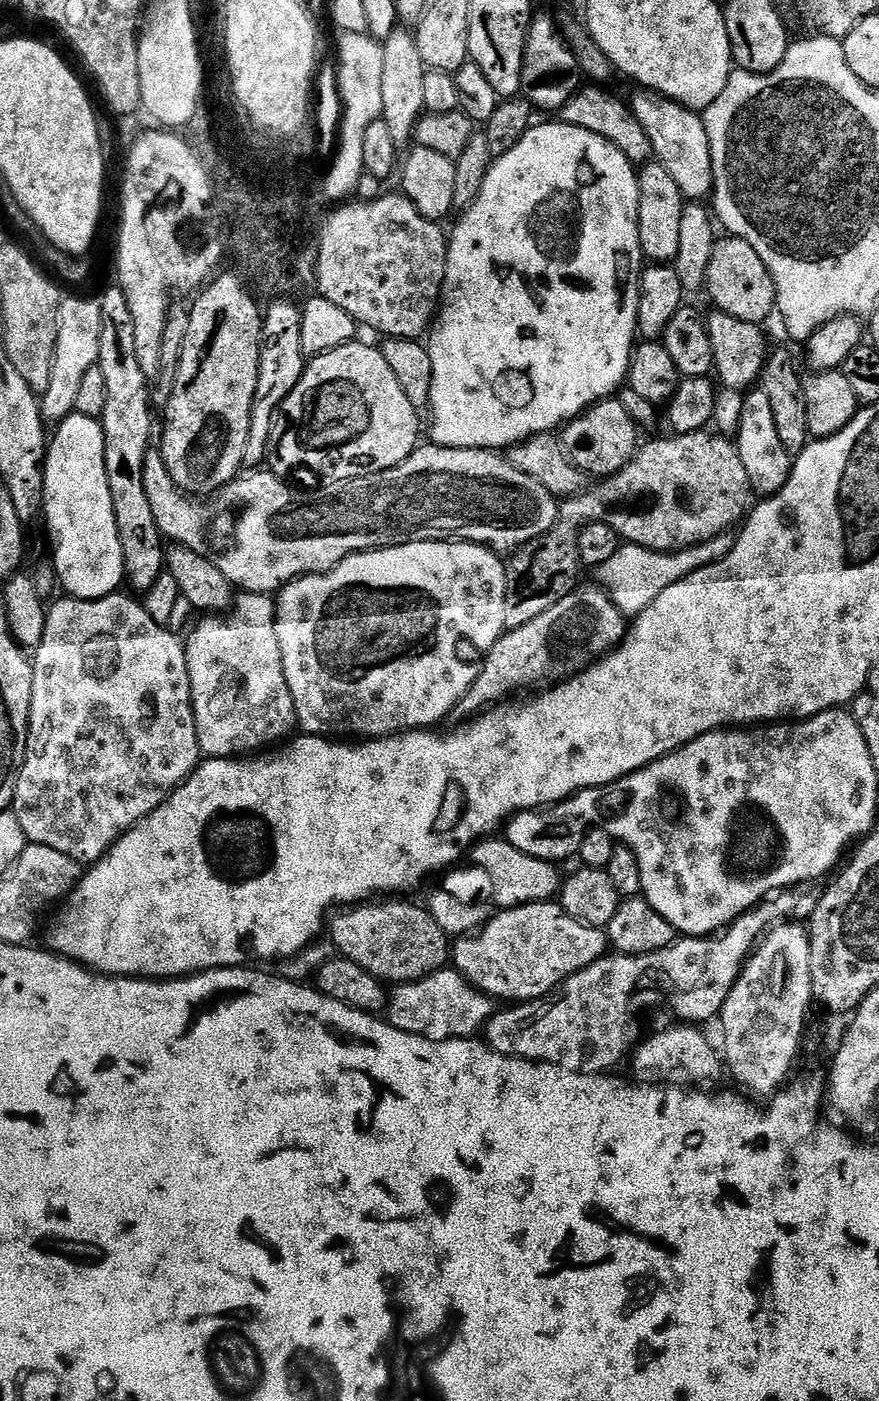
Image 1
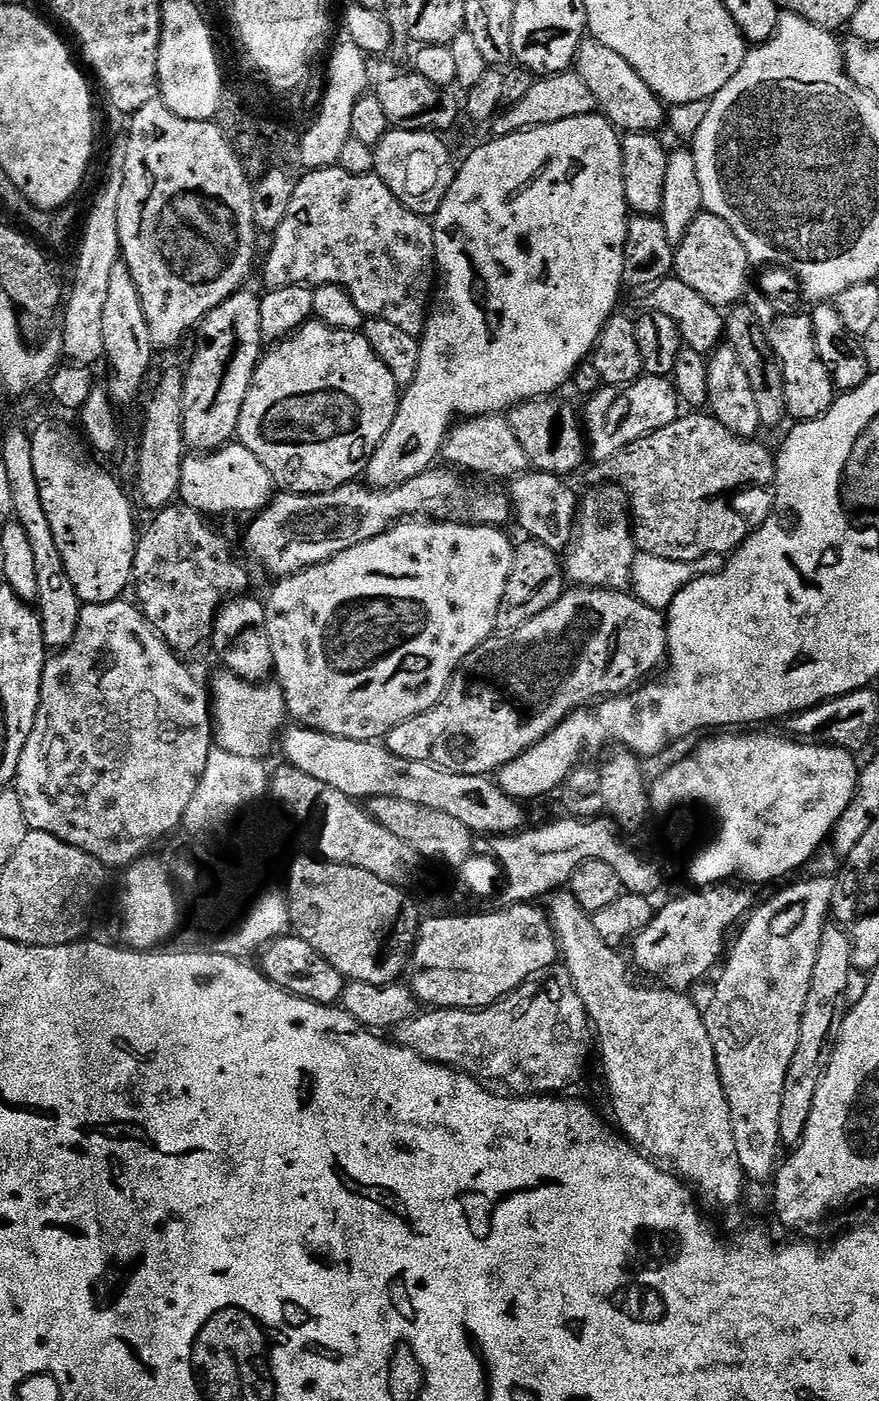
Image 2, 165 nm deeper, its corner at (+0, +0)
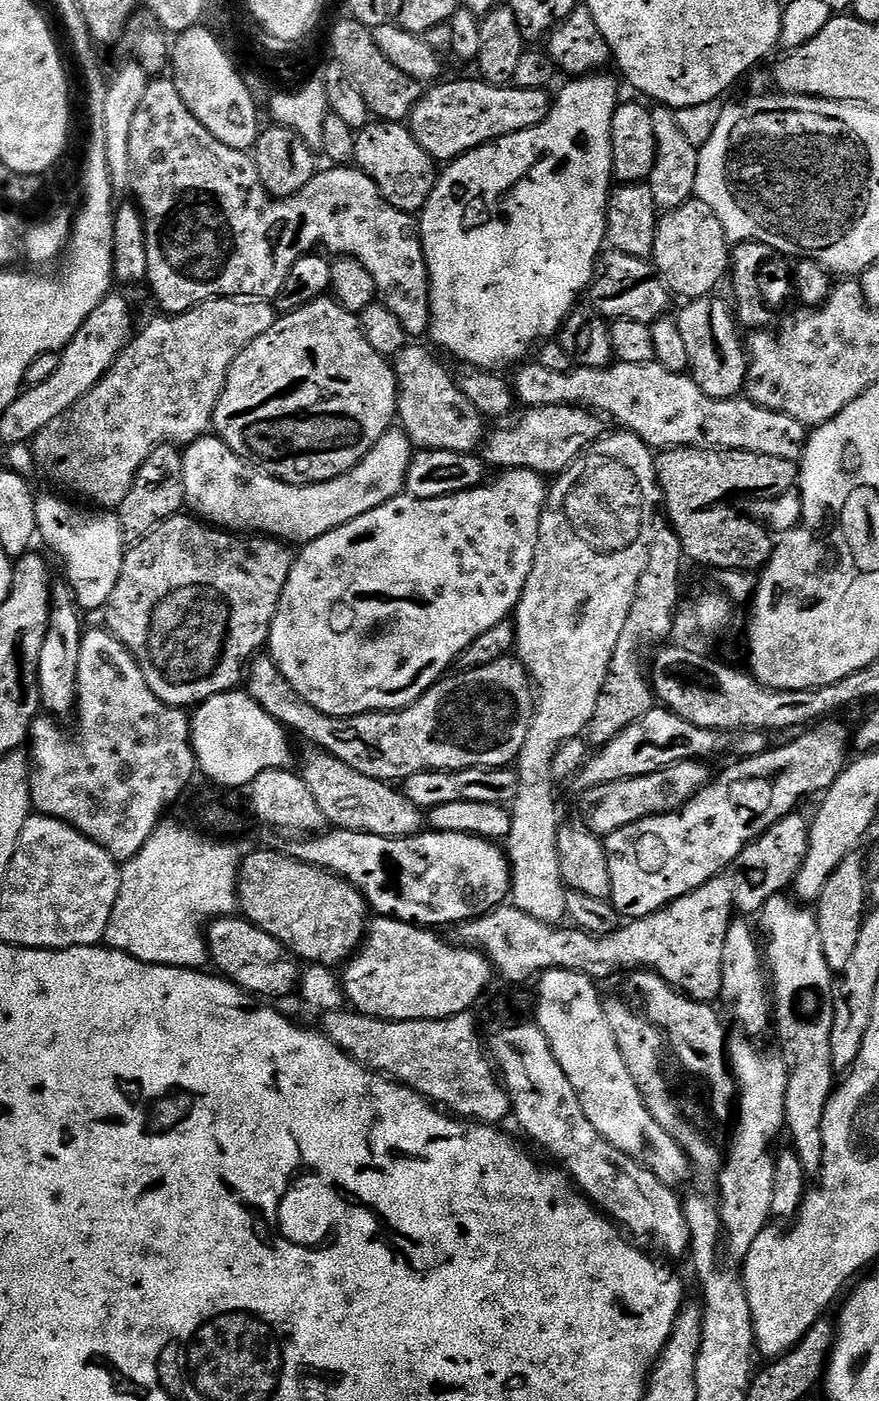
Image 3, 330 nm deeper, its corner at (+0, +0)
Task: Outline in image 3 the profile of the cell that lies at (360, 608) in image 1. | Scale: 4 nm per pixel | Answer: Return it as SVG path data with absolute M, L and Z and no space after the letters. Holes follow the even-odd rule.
M510 468L499 473L500 477L497 480L492 480L481 483L479 486L464 486L453 496L443 496L437 494L430 497L409 496L401 494L393 496L391 500L385 501L384 504L379 504L377 508L370 510L322 534L317 540L312 540L309 544L303 545L299 549L298 555L293 559L292 569L290 570L290 578L286 582L286 586L282 590L282 598L278 602L278 610L274 614L274 622L272 623L272 632L268 635L266 645L267 651L270 653L272 660L278 666L278 670L282 670L282 674L286 678L286 682L290 682L290 686L303 700L313 704L320 712L324 712L327 716L356 716L359 712L382 712L385 710L399 710L407 708L409 704L413 704L418 698L422 698L422 694L426 694L433 686L439 684L442 677L449 671L451 664L455 665L459 661L460 656L470 646L470 642L474 642L474 638L478 638L490 630L494 626L505 623L515 613L516 603L520 601L522 590L526 586L526 578L530 578L530 570L534 566L534 550L538 546L538 526L540 519L544 513L544 504L548 501L549 485L546 483L545 477L539 472L532 472L529 468Z

